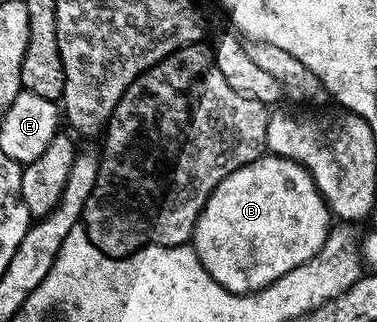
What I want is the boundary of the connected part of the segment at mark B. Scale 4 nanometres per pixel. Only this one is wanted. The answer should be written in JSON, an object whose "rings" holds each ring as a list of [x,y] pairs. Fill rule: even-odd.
{"rings":[[[267,152],[262,157],[252,160],[252,164],[244,164],[244,168],[236,168],[236,172],[224,176],[224,180],[220,180],[220,184],[216,184],[216,188],[208,196],[208,200],[196,220],[192,245],[200,264],[204,264],[204,268],[210,273],[212,280],[216,280],[216,284],[224,287],[229,294],[255,294],[258,290],[263,290],[268,284],[280,280],[280,276],[292,272],[292,268],[312,260],[316,256],[316,252],[320,252],[320,248],[326,243],[326,238],[329,236],[331,229],[331,212],[326,207],[326,201],[322,199],[322,194],[316,188],[310,173],[292,160]]]}

